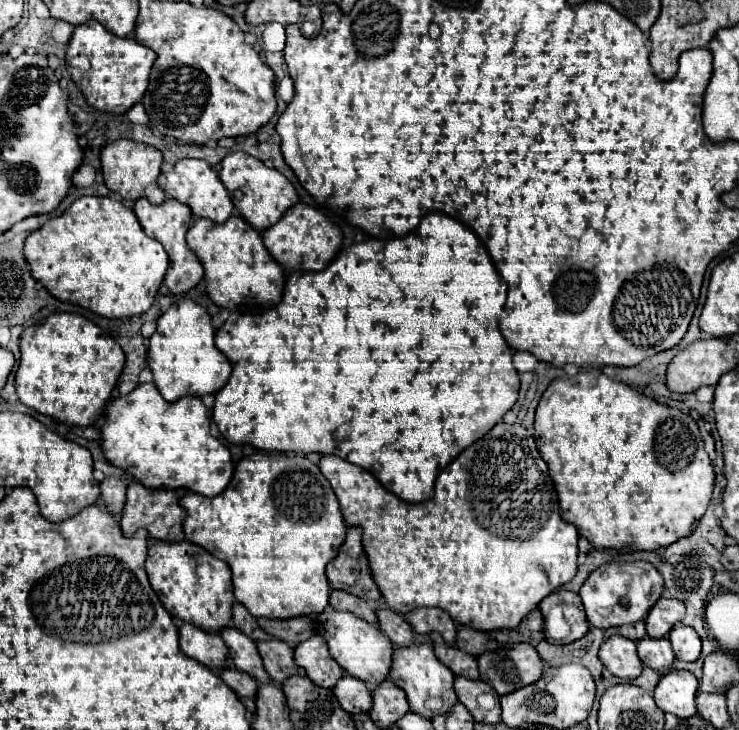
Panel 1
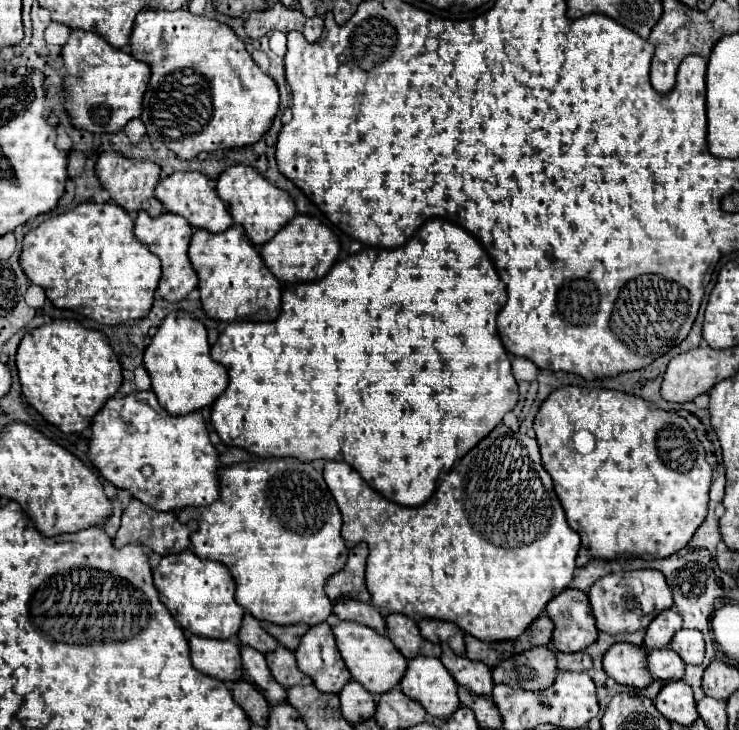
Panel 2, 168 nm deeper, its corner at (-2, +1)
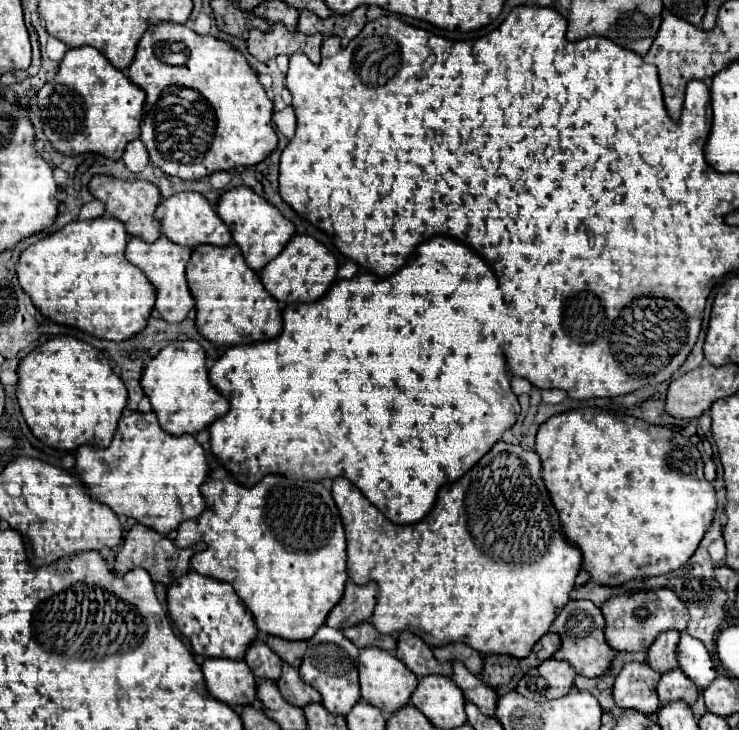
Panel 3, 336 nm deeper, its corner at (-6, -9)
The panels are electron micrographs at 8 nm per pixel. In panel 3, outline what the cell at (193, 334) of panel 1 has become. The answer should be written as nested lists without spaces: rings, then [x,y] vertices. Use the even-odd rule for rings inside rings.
[[[193,340],[169,342],[145,368],[141,378],[141,388],[151,402],[159,424],[167,434],[197,434],[211,426],[229,410],[229,402],[211,386],[207,378],[205,352]]]

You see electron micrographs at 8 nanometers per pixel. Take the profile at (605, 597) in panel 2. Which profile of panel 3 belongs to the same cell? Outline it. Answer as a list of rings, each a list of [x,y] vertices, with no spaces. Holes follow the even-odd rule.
[[[659,588],[659,590],[649,590],[645,592],[627,592],[621,596],[615,596],[607,600],[603,606],[603,616],[605,616],[605,638],[609,646],[617,652],[639,652],[647,650],[655,638],[661,632],[667,630],[685,630],[689,624],[689,610],[685,604],[673,594],[673,590]]]

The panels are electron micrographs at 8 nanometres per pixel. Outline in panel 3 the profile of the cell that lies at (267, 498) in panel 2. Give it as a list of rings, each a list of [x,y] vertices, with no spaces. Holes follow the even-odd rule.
[[[265,476],[261,482],[257,482],[253,488],[243,488],[241,484],[237,484],[233,478],[223,478],[223,480],[207,480],[205,484],[201,484],[201,494],[207,502],[205,512],[197,518],[197,520],[189,520],[185,524],[179,526],[179,532],[191,530],[201,534],[201,540],[207,544],[207,548],[203,552],[197,552],[191,558],[191,568],[195,572],[201,572],[207,578],[215,578],[221,582],[229,582],[237,596],[243,600],[243,604],[249,608],[249,612],[255,618],[255,624],[261,632],[271,634],[271,636],[279,636],[285,640],[309,640],[327,620],[329,610],[341,600],[343,590],[345,590],[345,582],[347,582],[347,554],[346,554],[346,537],[343,532],[343,524],[339,520],[339,510],[331,498],[331,492],[321,484],[321,482],[303,482],[303,480],[289,480],[283,476]]]

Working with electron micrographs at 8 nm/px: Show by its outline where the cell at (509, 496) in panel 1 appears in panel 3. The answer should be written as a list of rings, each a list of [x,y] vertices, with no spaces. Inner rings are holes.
[[[497,442],[465,476],[461,476],[459,480],[455,480],[447,486],[441,486],[433,510],[421,522],[407,524],[407,526],[389,522],[347,478],[333,480],[333,500],[339,508],[339,514],[341,514],[341,520],[345,526],[345,534],[347,534],[347,570],[349,570],[351,580],[361,586],[365,586],[371,580],[375,580],[379,584],[379,602],[375,606],[371,622],[377,628],[377,632],[381,632],[381,634],[409,630],[409,632],[421,636],[431,648],[447,646],[449,642],[465,642],[481,654],[507,654],[513,658],[525,658],[529,654],[529,650],[537,644],[537,640],[549,632],[549,626],[557,618],[557,610],[561,610],[569,602],[569,592],[573,590],[575,576],[581,570],[581,558],[583,558],[581,550],[577,546],[573,546],[571,542],[567,542],[561,532],[559,516],[551,504],[551,498],[549,498],[549,492],[547,492],[543,480],[541,480],[539,456],[531,450],[523,450],[521,446],[513,446],[507,442]]]

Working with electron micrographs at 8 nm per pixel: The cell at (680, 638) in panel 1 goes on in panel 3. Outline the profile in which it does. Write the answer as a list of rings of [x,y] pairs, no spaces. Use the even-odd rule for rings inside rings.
[[[681,634],[679,646],[677,646],[677,660],[679,660],[679,668],[699,688],[709,686],[717,676],[707,648],[703,646],[703,642],[699,642],[697,638],[691,638],[689,634]]]

